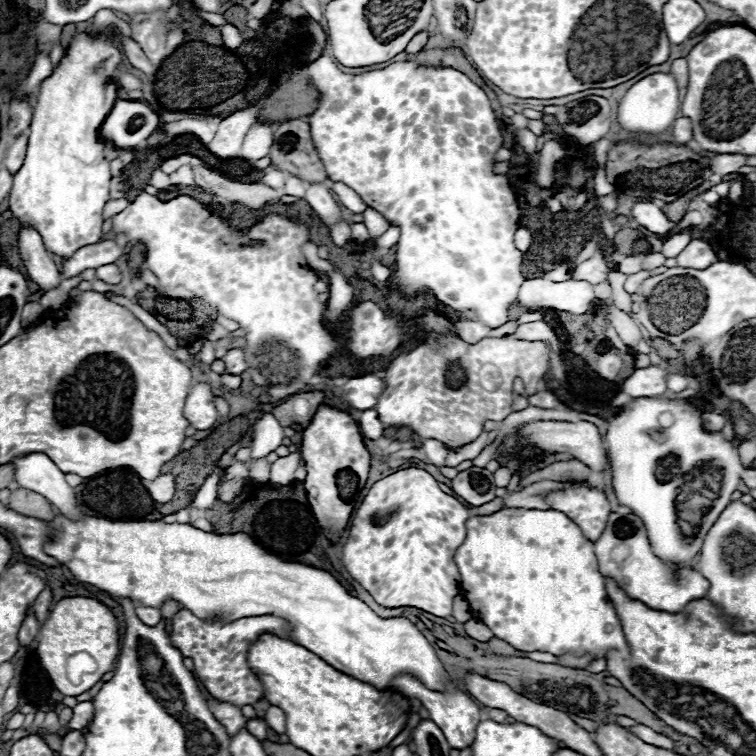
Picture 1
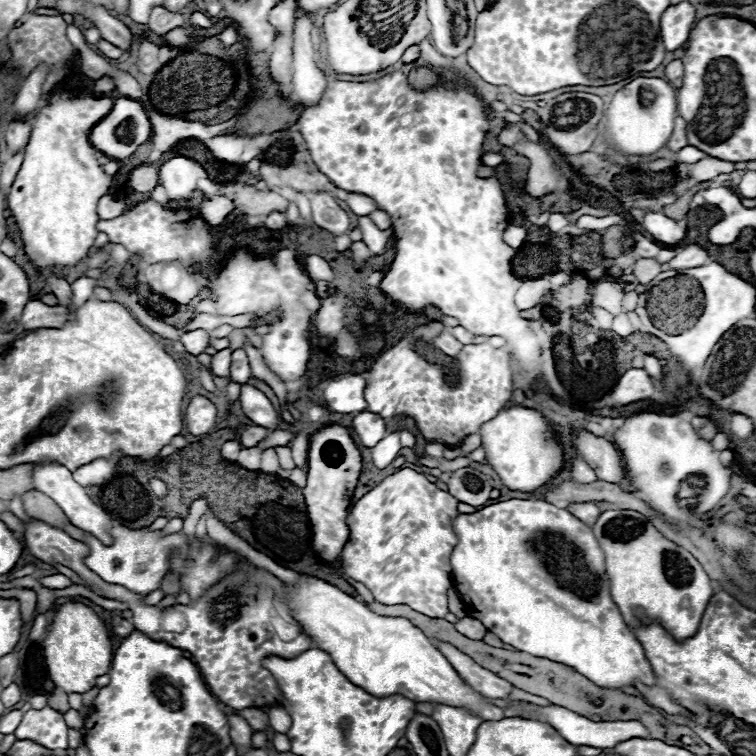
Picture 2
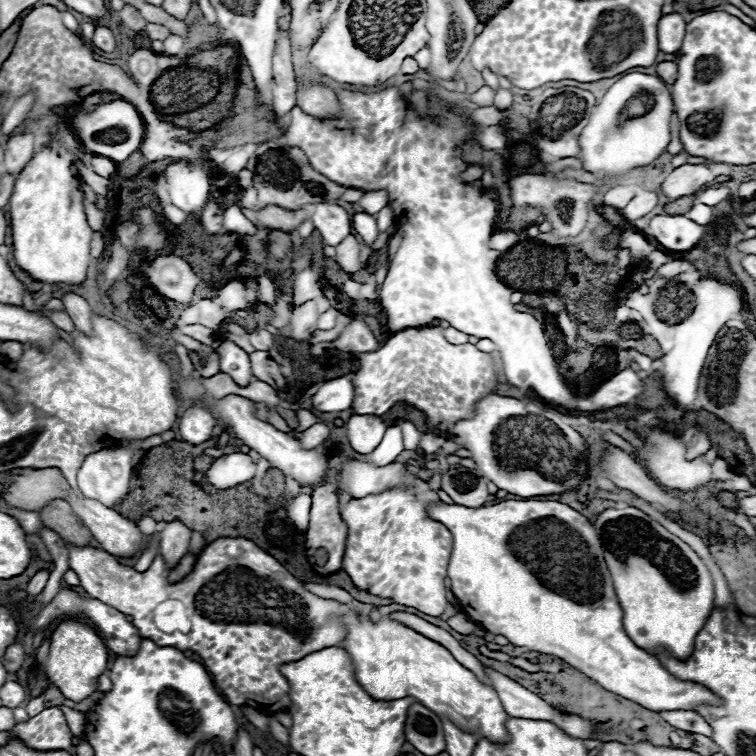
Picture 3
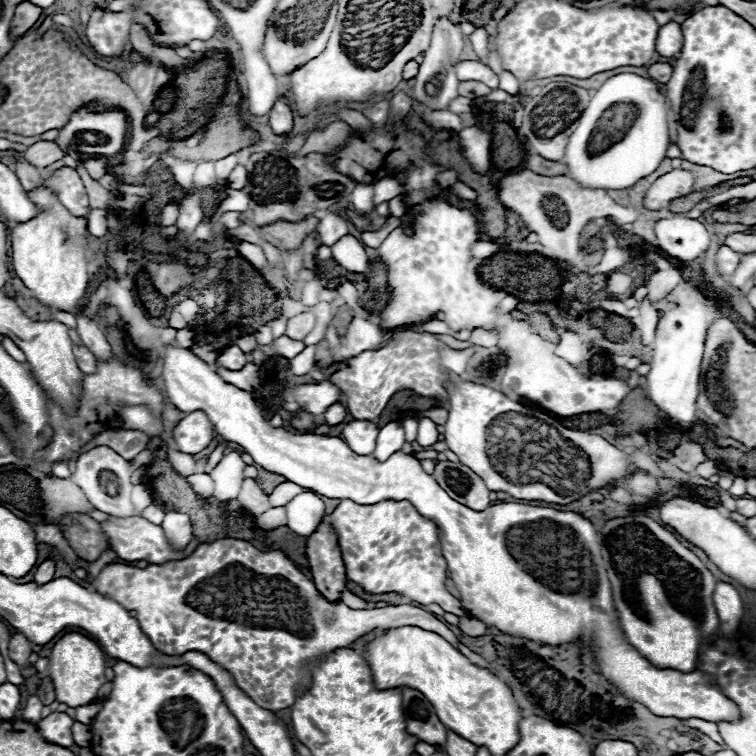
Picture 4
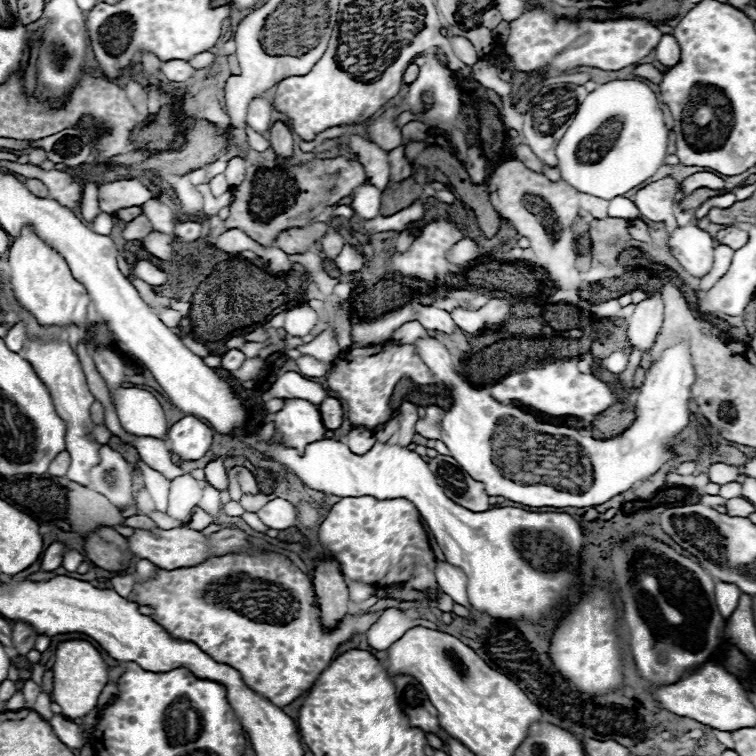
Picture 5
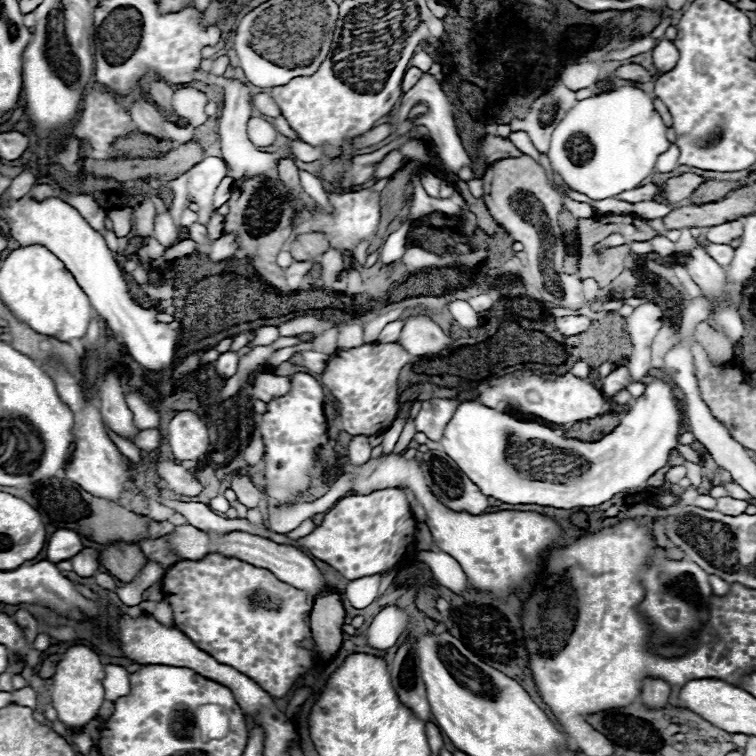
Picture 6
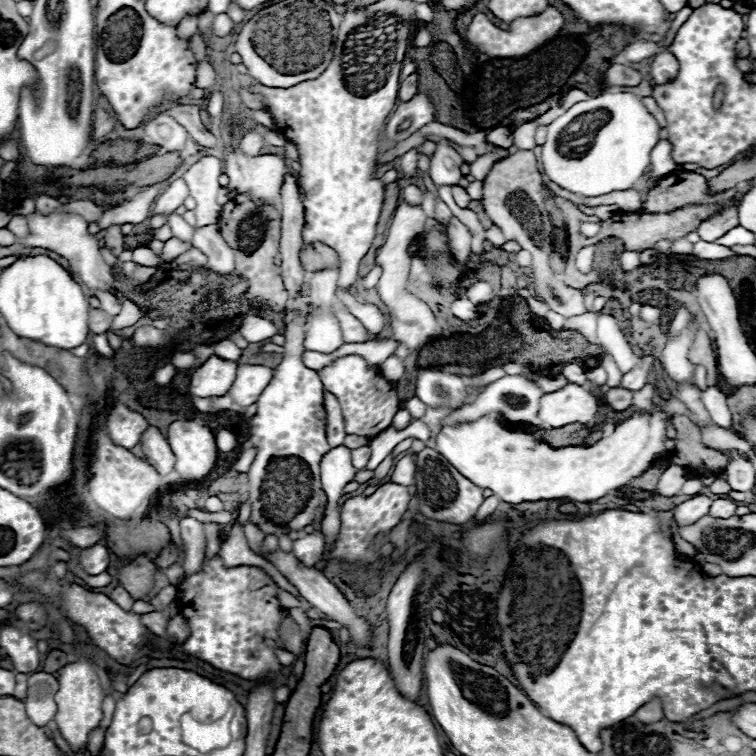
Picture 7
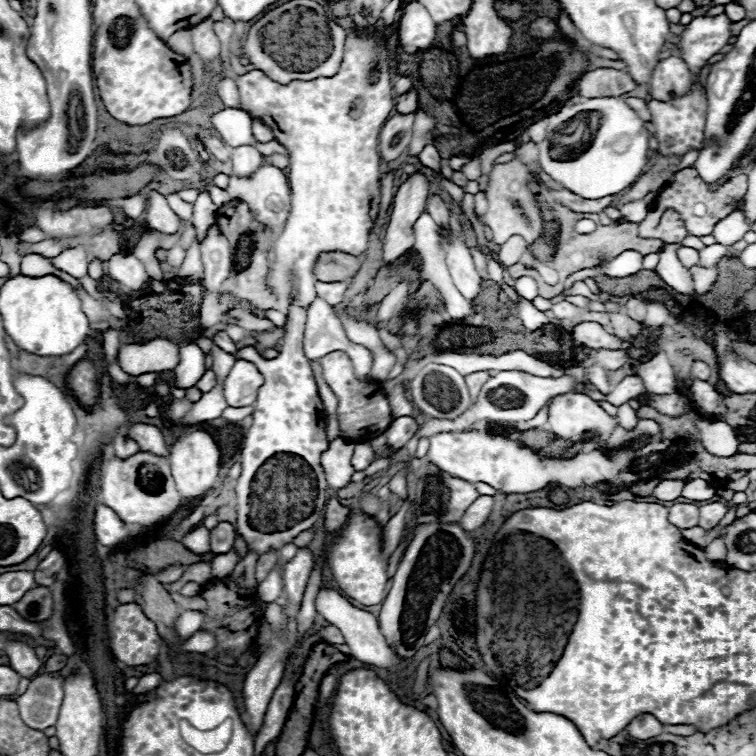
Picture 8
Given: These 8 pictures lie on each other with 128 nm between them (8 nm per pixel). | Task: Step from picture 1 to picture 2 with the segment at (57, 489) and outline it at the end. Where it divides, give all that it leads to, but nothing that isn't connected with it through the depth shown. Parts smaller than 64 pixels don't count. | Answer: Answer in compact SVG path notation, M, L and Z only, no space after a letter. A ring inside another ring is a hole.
M36 464L36 470L34 470L34 486L38 492L44 492L48 494L62 510L64 514L68 514L70 522L86 532L90 532L92 536L96 536L102 544L110 546L112 544L112 536L110 536L110 528L116 526L116 522L110 518L110 514L100 506L96 504L86 492L84 488L72 478L72 472L66 470L64 466L56 466L56 464Z

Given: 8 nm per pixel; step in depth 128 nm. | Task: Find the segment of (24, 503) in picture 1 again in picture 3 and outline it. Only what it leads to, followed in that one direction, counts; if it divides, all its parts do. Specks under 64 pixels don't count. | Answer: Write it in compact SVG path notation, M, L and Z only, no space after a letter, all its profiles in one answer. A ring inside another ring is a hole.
M56 500L52 504L48 504L42 512L42 520L46 524L46 528L56 530L64 542L72 544L72 546L90 546L92 534L90 530L82 524L82 520L74 514L74 510L70 508L68 502L64 500Z

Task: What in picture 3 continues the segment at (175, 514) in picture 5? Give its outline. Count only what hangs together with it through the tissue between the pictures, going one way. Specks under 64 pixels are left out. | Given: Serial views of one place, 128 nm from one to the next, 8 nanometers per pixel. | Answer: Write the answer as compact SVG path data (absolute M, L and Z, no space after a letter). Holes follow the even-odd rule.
M170 520L166 522L164 530L160 532L160 554L168 562L170 568L174 568L180 558L188 552L188 542L190 542L192 530L180 522L180 520Z

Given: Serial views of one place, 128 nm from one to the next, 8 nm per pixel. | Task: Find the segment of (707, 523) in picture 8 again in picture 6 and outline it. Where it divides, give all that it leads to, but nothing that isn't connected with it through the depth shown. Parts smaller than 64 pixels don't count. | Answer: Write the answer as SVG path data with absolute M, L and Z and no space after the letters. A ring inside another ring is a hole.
M718 498L718 504L716 504L716 510L726 514L726 516L738 516L738 514L744 514L748 502L746 500L736 500L736 498Z

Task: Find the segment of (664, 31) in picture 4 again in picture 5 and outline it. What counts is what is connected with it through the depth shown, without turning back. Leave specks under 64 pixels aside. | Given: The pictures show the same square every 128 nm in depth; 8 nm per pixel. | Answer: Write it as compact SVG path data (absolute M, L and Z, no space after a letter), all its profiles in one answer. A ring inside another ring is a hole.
M670 34L662 36L660 44L656 46L656 60L660 64L668 66L668 68L680 62L680 46L678 46L678 42L676 42L674 36L670 36Z

